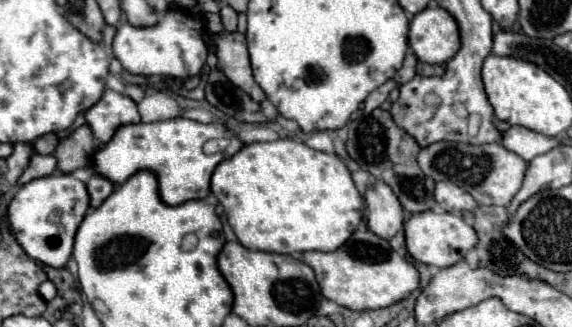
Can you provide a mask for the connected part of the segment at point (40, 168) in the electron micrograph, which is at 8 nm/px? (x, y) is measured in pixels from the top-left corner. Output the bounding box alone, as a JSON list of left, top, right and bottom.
[18,154,56,186]

